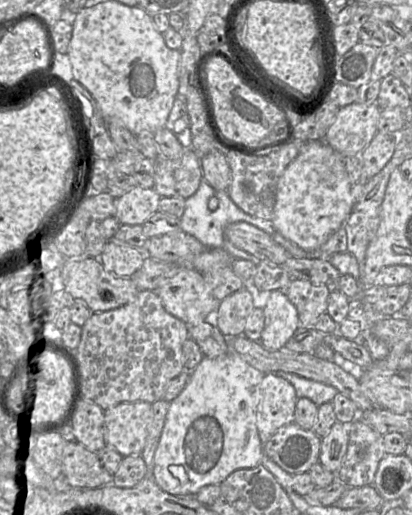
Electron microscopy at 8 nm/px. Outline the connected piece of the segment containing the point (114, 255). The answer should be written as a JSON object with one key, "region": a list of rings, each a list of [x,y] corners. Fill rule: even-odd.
{"region":[[[108,241],[99,257],[104,269],[118,278],[132,278],[146,254],[143,250],[116,241]]]}

